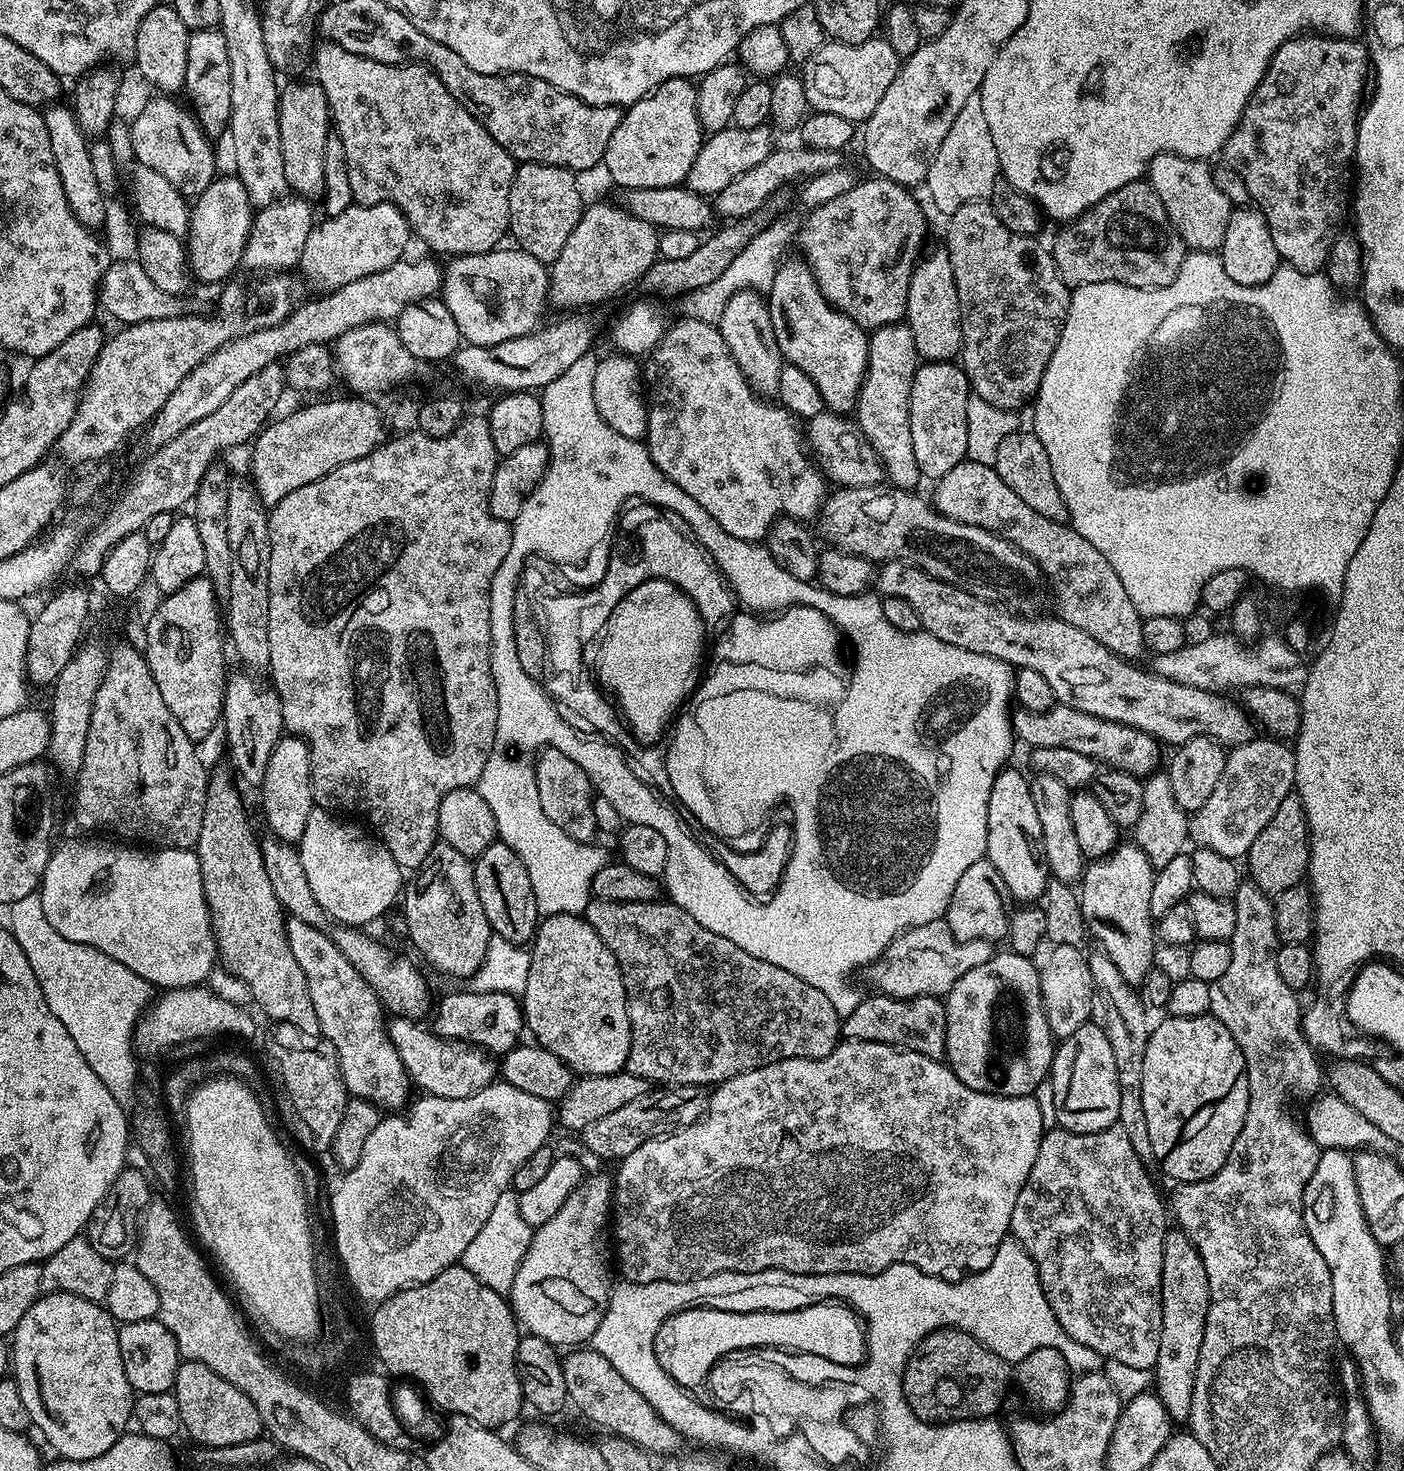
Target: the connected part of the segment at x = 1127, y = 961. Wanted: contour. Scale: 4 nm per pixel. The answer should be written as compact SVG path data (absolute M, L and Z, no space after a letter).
M1121 842L1116 845L1109 856L1101 860L1091 861L1084 869L1084 878L1078 888L1080 905L1084 920L1088 923L1091 939L1097 940L1099 947L1118 966L1118 974L1126 978L1126 982L1133 986L1140 986L1153 969L1152 959L1158 943L1158 932L1150 914L1150 890L1154 879L1152 863L1142 854L1142 850L1134 842Z

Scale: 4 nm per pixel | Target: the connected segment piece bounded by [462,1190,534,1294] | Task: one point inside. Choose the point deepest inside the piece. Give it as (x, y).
(497, 1251)

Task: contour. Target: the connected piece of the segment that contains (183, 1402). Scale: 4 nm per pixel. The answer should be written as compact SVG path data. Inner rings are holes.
M183 1361L176 1371L174 1395L177 1398L183 1431L188 1431L189 1438L197 1440L200 1446L221 1448L261 1439L262 1427L254 1402L237 1386L219 1377L206 1365L199 1364L198 1361Z

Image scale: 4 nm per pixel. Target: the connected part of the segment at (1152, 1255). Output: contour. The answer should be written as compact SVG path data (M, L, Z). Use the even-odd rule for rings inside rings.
M1059 1126L1049 1127L1038 1146L1038 1158L1034 1158L1034 1166L1030 1170L1030 1178L1026 1178L1026 1186L1022 1186L1022 1194L1018 1194L1018 1202L1014 1202L1014 1214L1010 1229L1011 1239L1017 1240L1024 1247L1026 1254L1036 1263L1038 1276L1042 1282L1042 1290L1066 1334L1074 1338L1074 1342L1082 1342L1090 1350L1098 1350L1105 1361L1117 1360L1128 1368L1155 1369L1158 1358L1158 1342L1162 1338L1162 1302L1160 1287L1162 1286L1162 1242L1165 1232L1169 1231L1170 1220L1166 1215L1166 1200L1156 1193L1156 1184L1147 1172L1146 1164L1134 1152L1124 1129L1113 1126L1106 1130L1098 1130L1094 1134L1078 1134L1067 1132Z

